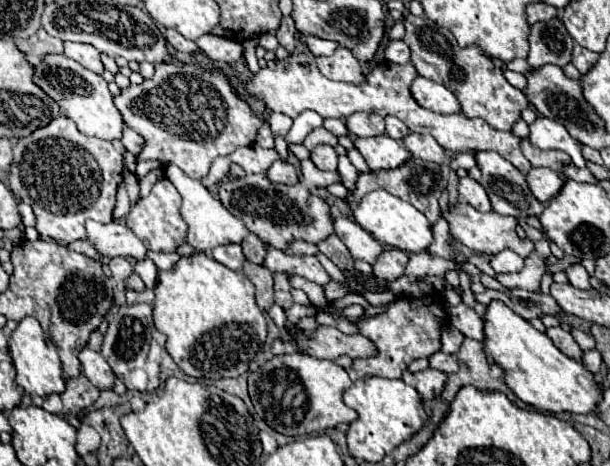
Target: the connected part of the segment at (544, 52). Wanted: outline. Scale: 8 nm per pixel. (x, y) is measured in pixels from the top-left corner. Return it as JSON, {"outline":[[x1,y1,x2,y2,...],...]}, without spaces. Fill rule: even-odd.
{"outline":[[560,19,538,21,532,25,528,63,532,67,542,67,548,63,564,67,566,63,570,63,572,47,574,41]]}

